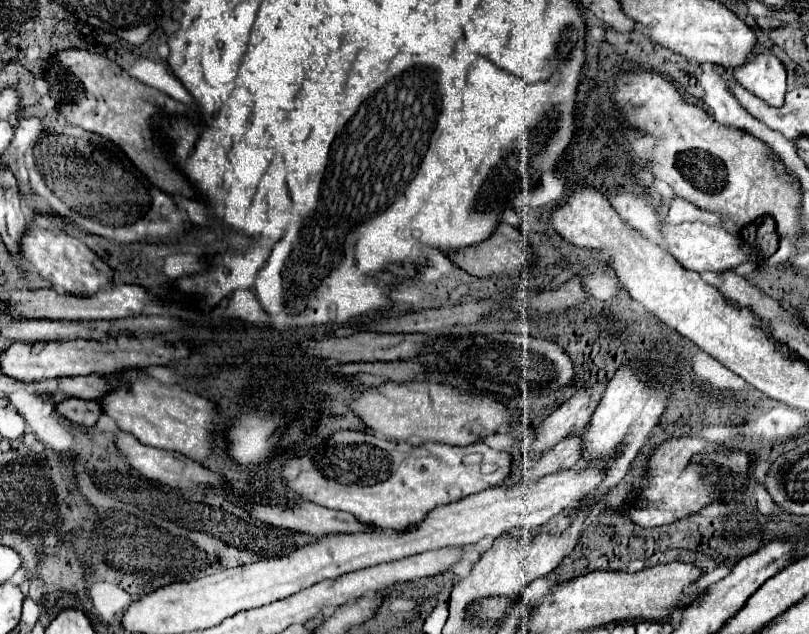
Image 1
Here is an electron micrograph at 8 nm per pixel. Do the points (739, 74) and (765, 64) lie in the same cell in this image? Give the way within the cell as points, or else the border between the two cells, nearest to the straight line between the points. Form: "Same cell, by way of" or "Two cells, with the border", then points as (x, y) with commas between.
Same cell, by way of (753, 75)

